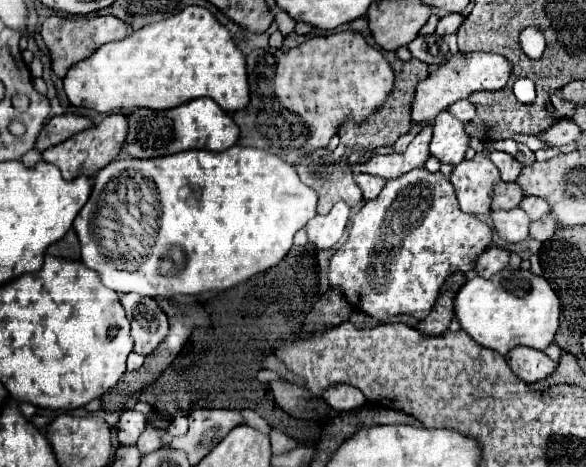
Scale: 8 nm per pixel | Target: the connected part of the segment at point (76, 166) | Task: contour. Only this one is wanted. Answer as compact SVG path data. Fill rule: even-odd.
M108 114L98 126L86 128L86 130L74 134L72 138L44 150L42 160L58 166L66 180L76 178L80 174L94 176L100 168L104 168L106 164L110 164L116 158L116 154L120 152L120 148L124 144L124 138L126 138L126 118L122 114Z

